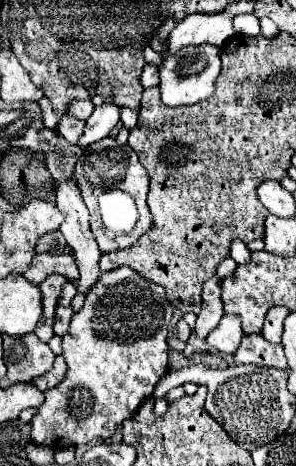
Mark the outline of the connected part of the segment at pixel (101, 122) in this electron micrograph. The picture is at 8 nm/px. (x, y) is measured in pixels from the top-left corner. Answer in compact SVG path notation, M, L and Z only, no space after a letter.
M107 102L103 106L97 106L93 116L87 118L85 130L83 130L77 146L85 148L85 146L105 138L117 122L119 122L119 108L115 108L113 104L107 104Z

